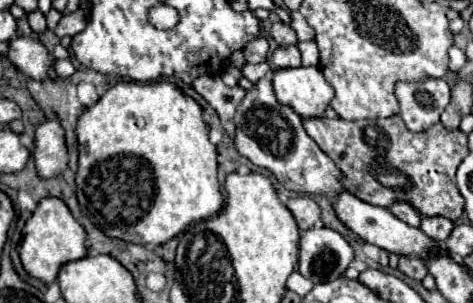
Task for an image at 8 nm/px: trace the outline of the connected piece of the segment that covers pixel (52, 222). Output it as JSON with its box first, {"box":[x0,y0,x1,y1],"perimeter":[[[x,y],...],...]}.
{"box":[18,196,88,282],"perimeter":[[[56,196],[42,198],[38,202],[38,208],[26,220],[26,226],[22,230],[22,242],[18,246],[18,254],[20,254],[24,270],[30,276],[34,276],[42,282],[54,282],[58,276],[58,270],[64,262],[78,260],[88,254],[84,240],[86,240],[86,230],[76,222],[76,218],[68,210],[66,202]]]}

